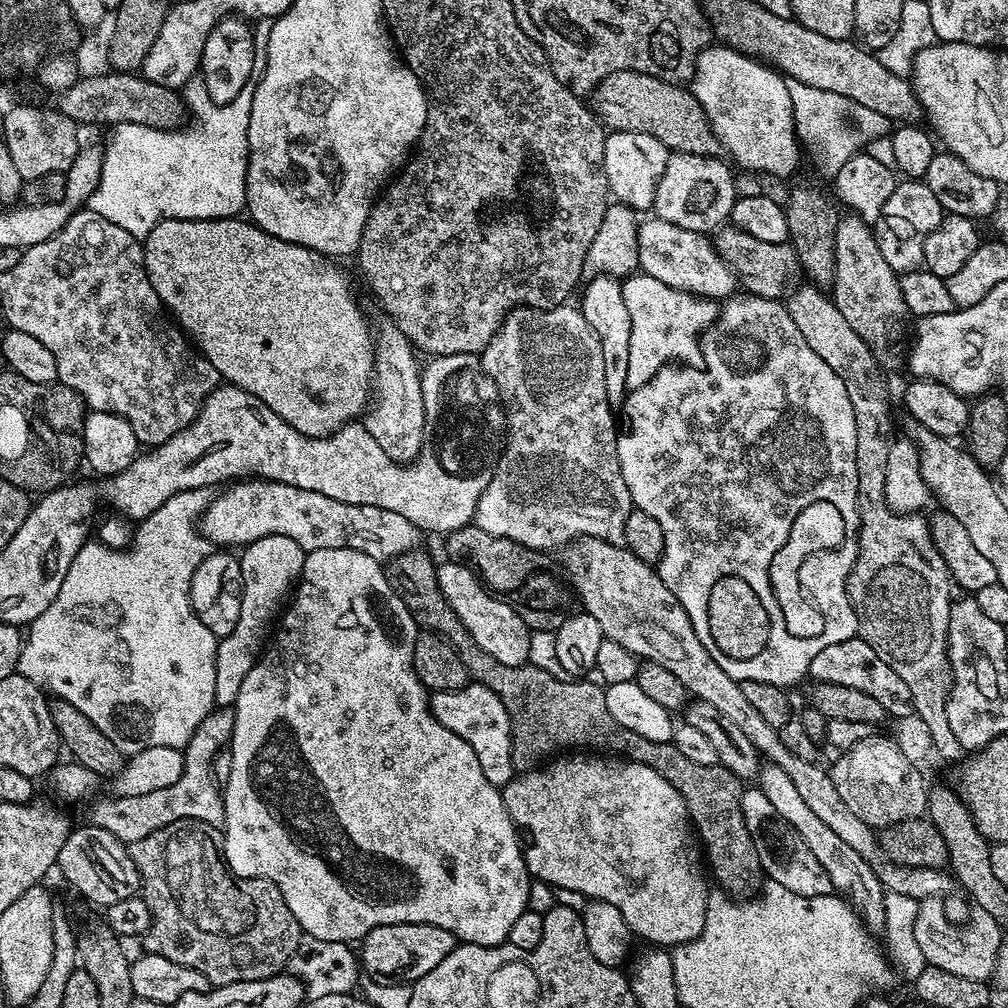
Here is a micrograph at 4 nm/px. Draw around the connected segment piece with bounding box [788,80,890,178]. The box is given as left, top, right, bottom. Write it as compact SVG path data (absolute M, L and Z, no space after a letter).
M788 80L790 102L796 118L797 137L806 136L813 144L814 156L828 178L834 178L850 158L861 151L863 144L876 140L879 136L887 137L890 122L882 114L874 114L866 106L847 100L842 94L830 90L814 90L797 80Z

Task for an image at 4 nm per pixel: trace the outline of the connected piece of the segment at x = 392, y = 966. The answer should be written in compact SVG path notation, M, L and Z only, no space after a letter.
M391 924L390 926L378 926L371 928L363 940L358 944L358 960L363 971L369 972L369 977L380 982L415 982L422 978L422 974L430 974L446 954L450 954L458 945L457 938L450 934L450 930L442 930L442 926L430 926L429 924Z

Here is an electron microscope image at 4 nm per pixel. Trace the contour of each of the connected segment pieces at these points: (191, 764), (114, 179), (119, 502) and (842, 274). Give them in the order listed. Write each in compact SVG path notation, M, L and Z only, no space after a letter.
M220 706L209 712L206 718L194 730L190 742L182 750L184 753L184 773L174 786L166 786L166 790L154 790L150 794L138 794L137 796L116 796L108 800L105 804L100 804L96 808L95 827L110 830L119 838L123 844L129 846L145 838L148 834L166 826L168 823L178 822L182 818L196 819L200 823L215 826L223 825L224 822L224 797L221 785L216 785L216 780L212 777L212 763L216 760L216 755L220 752L220 747L227 745L232 739L234 730L234 711L231 707Z
M193 78L182 89L182 100L196 119L196 133L180 133L180 130L151 128L145 124L122 124L103 149L102 174L87 207L93 212L110 218L114 226L130 230L137 238L147 236L154 226L163 220L221 220L227 216L236 218L246 208L246 178L248 177L248 127L252 88L247 87L234 98L234 102L215 104L206 94L203 79Z
M227 382L211 392L190 426L145 452L126 470L99 481L101 498L132 522L144 520L174 494L185 491L184 472L208 472L209 485L259 478L312 490L388 488L388 476L404 476L405 467L382 454L382 446L370 438L363 423L343 424L328 436L303 436L254 394Z
M844 214L837 219L834 250L836 261L830 295L836 308L842 310L842 318L854 326L881 365L894 363L896 356L892 353L892 343L900 336L900 320L892 313L892 308L900 308L904 303L898 273L887 264L886 258L882 258L876 233L861 216Z

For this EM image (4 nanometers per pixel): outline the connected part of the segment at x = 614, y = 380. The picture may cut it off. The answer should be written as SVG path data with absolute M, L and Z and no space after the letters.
M601 274L587 282L589 284L584 290L580 309L602 346L607 398L616 408L624 402L628 390L626 373L630 356L630 314L626 308L623 285L617 277Z

